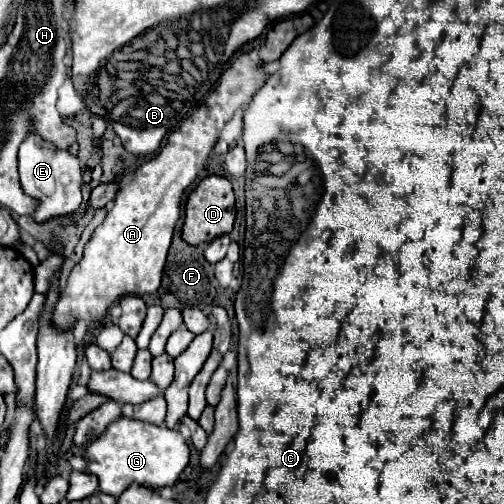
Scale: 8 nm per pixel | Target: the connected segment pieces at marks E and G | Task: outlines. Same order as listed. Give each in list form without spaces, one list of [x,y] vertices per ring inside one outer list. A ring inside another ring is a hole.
[[[28,135],[28,139],[20,145],[18,153],[18,167],[20,167],[20,183],[24,185],[24,191],[36,199],[40,199],[40,207],[34,211],[34,221],[50,221],[68,213],[74,213],[80,203],[80,187],[82,187],[82,175],[80,175],[80,163],[78,157],[72,157],[68,151],[60,151],[40,139],[38,135]]]
[[[120,417],[108,425],[108,431],[100,439],[92,441],[88,445],[84,457],[88,461],[88,467],[86,467],[88,473],[72,471],[70,489],[66,495],[68,501],[84,499],[84,497],[96,493],[98,481],[100,481],[100,491],[114,495],[114,497],[120,497],[132,483],[138,483],[138,485],[150,487],[150,489],[170,487],[176,483],[178,475],[188,465],[190,447],[178,429],[168,429],[168,427],[160,427],[154,423]]]

